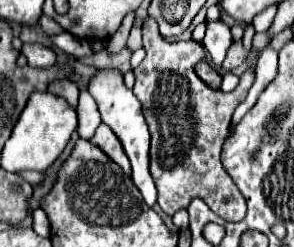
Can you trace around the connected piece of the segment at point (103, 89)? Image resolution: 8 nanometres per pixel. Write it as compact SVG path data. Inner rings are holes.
M99 71L89 83L89 93L97 101L103 123L107 123L115 131L115 135L119 137L119 141L121 141L121 145L123 145L123 149L131 161L133 183L139 187L145 203L149 207L153 207L157 203L157 187L155 187L155 181L153 181L151 171L149 171L149 129L147 129L139 99L133 95L131 89L125 87L123 75L119 71Z

